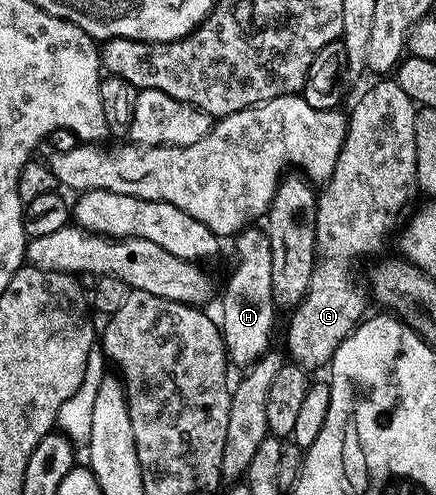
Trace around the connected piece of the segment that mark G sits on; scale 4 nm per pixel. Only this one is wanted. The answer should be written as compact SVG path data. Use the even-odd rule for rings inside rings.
M378 79L374 86L359 99L354 105L354 110L349 110L348 120L346 123L346 138L344 139L344 147L340 147L340 155L336 159L336 167L332 171L330 178L321 186L320 192L317 194L318 210L316 211L316 239L318 240L318 252L312 271L312 279L308 283L308 291L304 295L304 299L289 314L290 322L286 325L286 349L290 352L289 360L293 364L301 365L307 371L315 371L321 367L329 366L330 361L334 357L336 347L340 347L340 343L344 343L344 339L352 332L355 327L362 324L367 316L366 297L368 301L368 293L365 288L362 289L357 285L358 277L354 274L354 268L358 265L358 260L365 253L378 253L386 245L386 240L390 237L390 232L399 228L400 222L403 220L402 212L406 209L406 204L413 199L414 193L418 189L418 176L416 175L416 123L414 122L414 114L416 106L412 99L408 99L408 95L404 95L404 89L398 85L394 79Z

